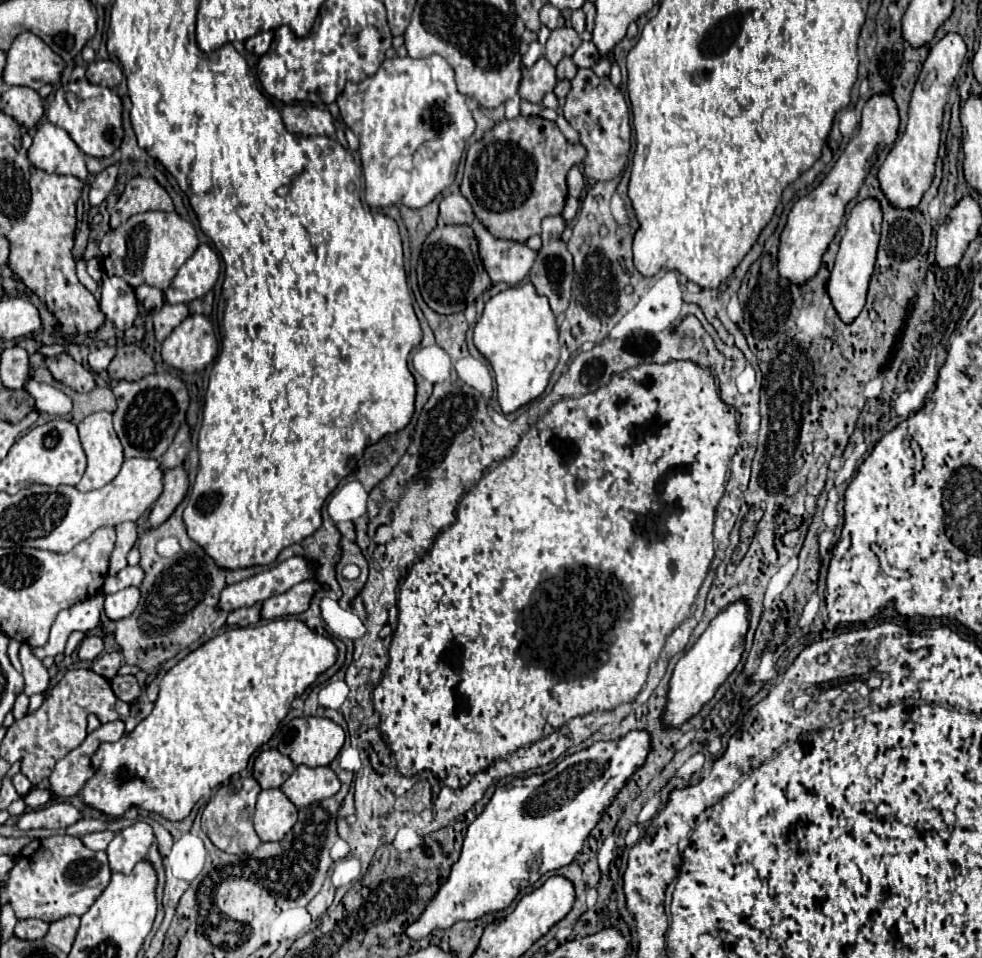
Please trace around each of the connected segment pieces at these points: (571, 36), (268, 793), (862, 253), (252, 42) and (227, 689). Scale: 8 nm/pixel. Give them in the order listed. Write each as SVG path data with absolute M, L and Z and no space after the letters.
M557 28L551 32L545 44L545 58L555 66L561 58L573 56L573 52L581 46L581 36L573 28Z
M261 790L255 808L255 832L261 842L281 840L297 822L295 804L279 790Z
M865 198L857 202L857 206L851 210L849 220L847 220L847 232L841 238L839 254L835 258L835 268L831 272L831 278L827 282L827 292L833 300L833 306L841 320L849 322L853 316L857 316L865 304L867 296L867 286L869 278L873 274L875 266L875 254L877 254L877 242L879 242L879 232L881 232L881 202L877 198Z
M259 32L259 34L255 34L253 38L249 38L249 40L245 42L245 46L247 46L249 52L253 52L253 54L257 54L257 56L263 56L263 54L269 50L271 42L273 42L273 32Z
M277 618L261 626L233 628L207 640L163 676L153 712L131 734L99 746L93 756L97 772L83 788L83 802L115 818L131 806L161 814L173 822L187 818L199 798L247 768L249 758L287 716L291 702L335 662L337 646L333 640L317 634L297 618Z

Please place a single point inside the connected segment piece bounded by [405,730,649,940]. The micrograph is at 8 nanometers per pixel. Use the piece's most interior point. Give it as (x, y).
(531, 826)

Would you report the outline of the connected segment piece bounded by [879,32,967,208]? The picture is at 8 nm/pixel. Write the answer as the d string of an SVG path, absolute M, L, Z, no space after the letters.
M957 32L945 34L935 46L931 46L927 60L923 62L921 74L917 78L917 84L911 94L911 106L909 106L909 122L905 134L895 142L893 150L887 154L883 166L879 168L879 182L881 190L889 198L889 202L895 208L913 208L923 198L923 192L931 186L933 172L935 172L935 160L939 150L939 138L941 138L941 120L943 120L943 108L947 104L947 94L953 86L953 80L961 68L961 62L965 58L965 42Z

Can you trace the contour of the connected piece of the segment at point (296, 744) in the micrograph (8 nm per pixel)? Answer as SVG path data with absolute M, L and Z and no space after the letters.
M295 718L289 724L283 724L277 732L277 750L285 756L291 758L291 762L295 766L309 766L309 768L317 768L317 766L329 766L331 760L337 758L343 742L345 742L345 732L339 724L335 724L329 718Z

